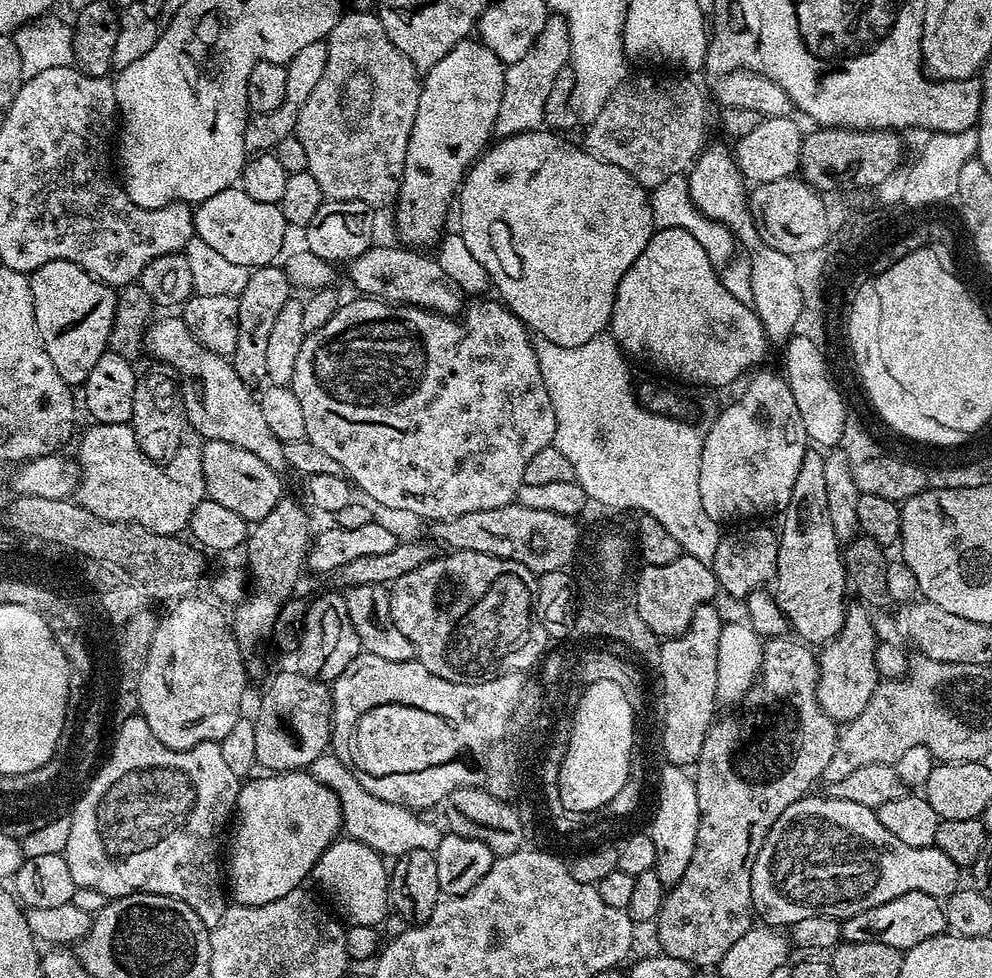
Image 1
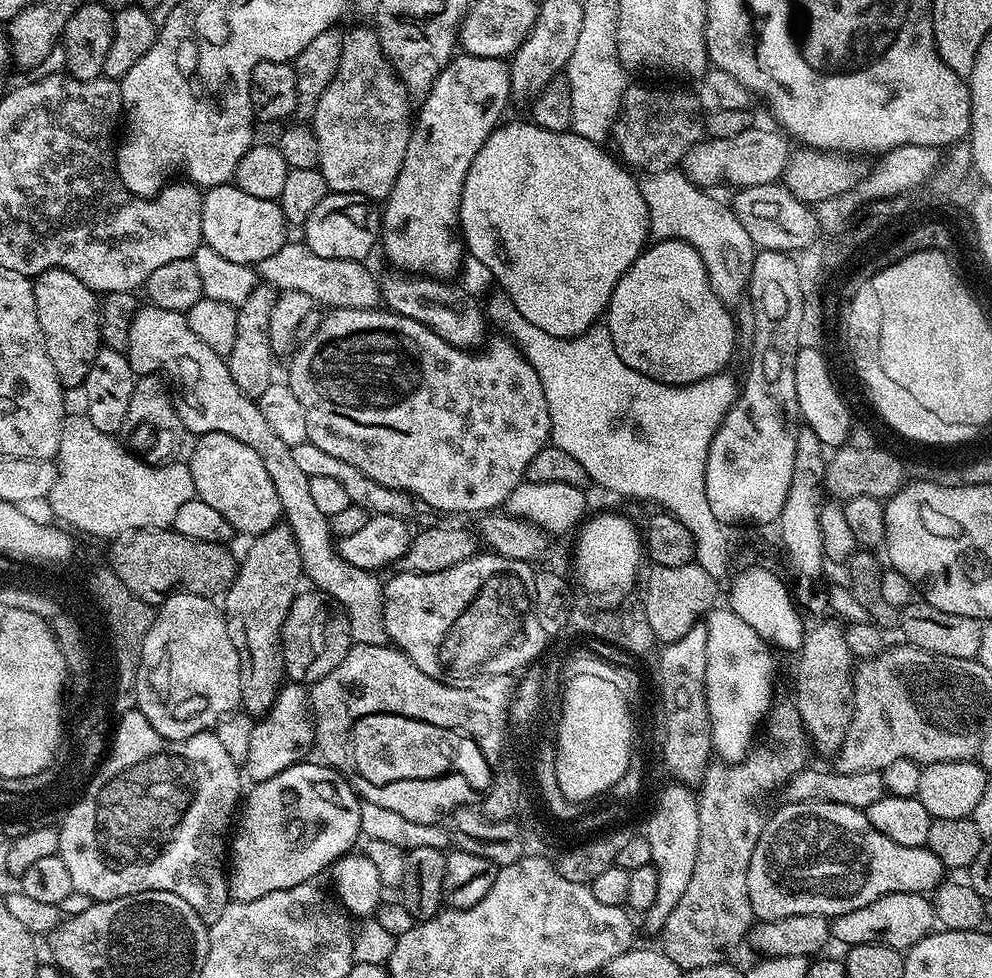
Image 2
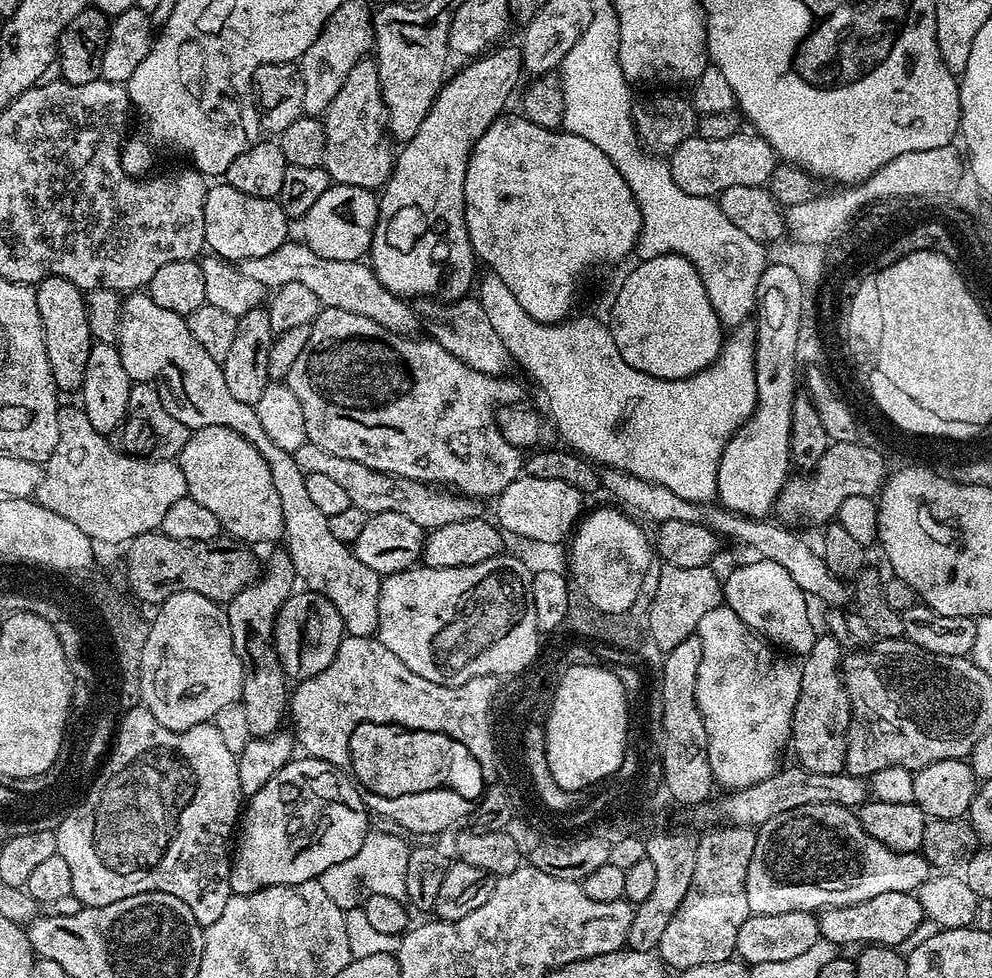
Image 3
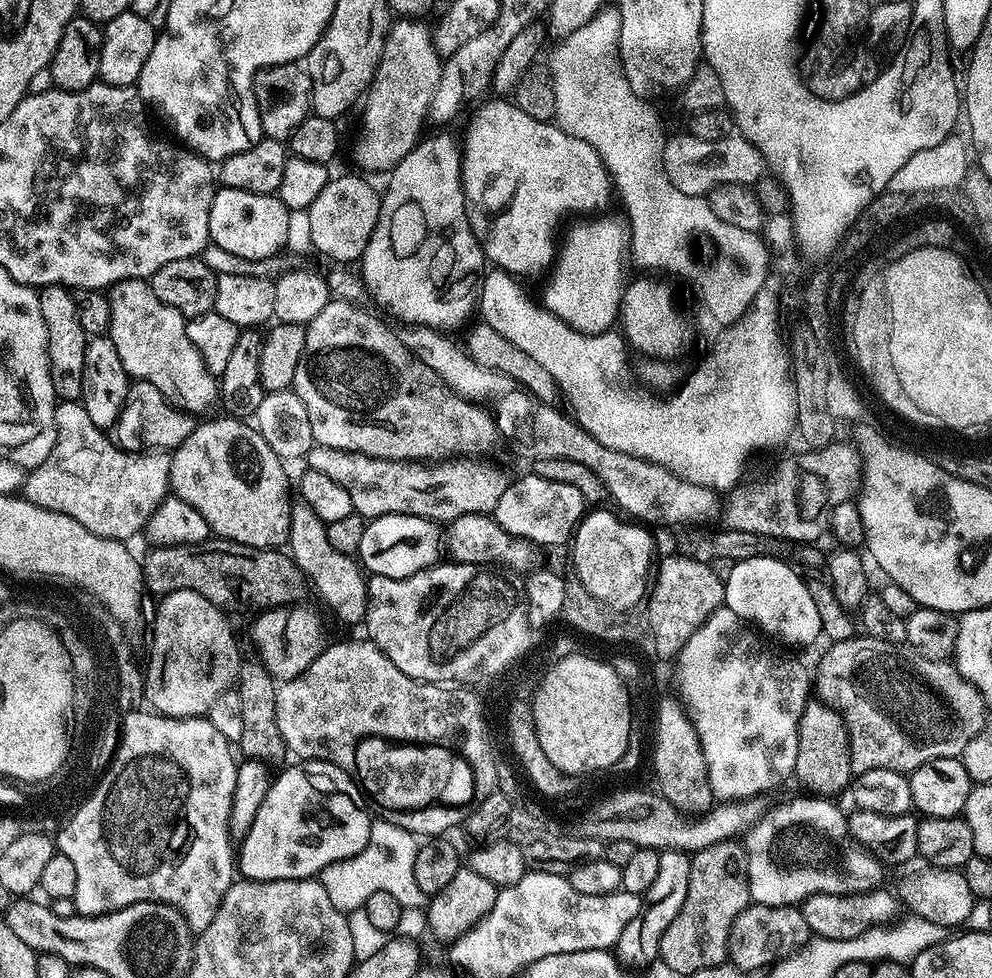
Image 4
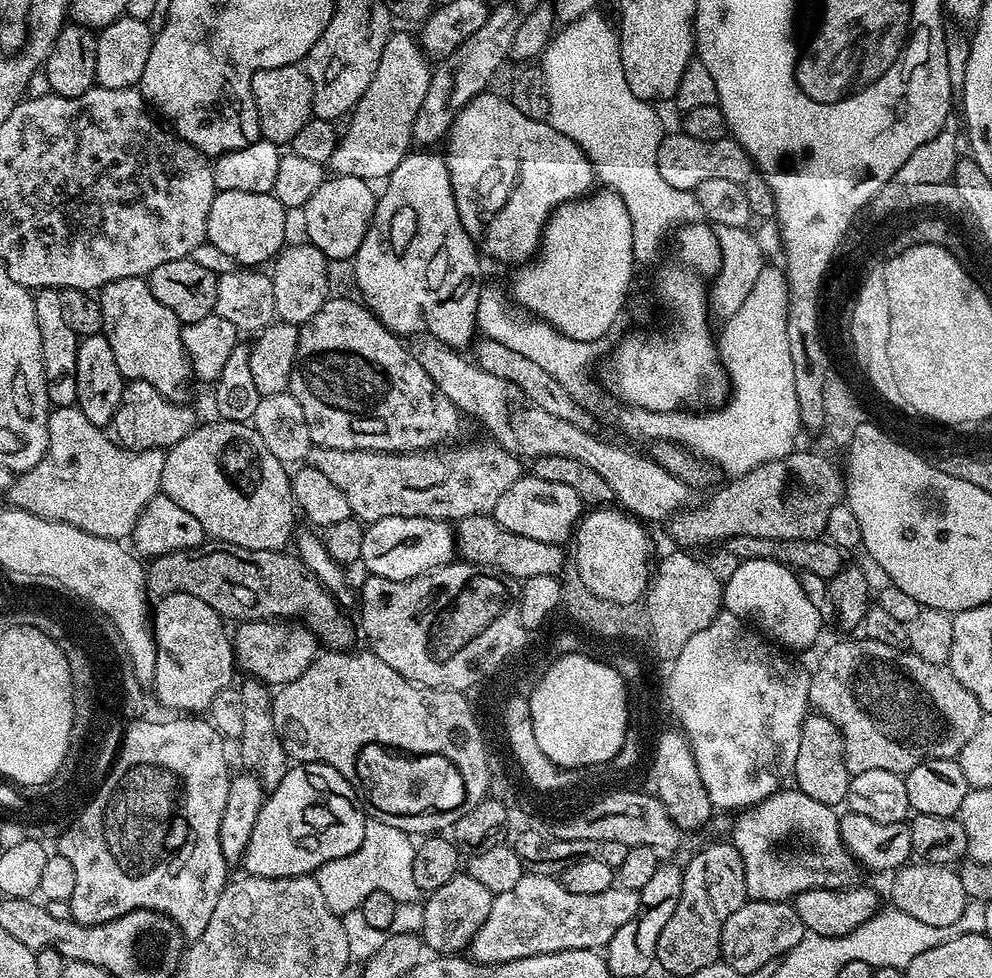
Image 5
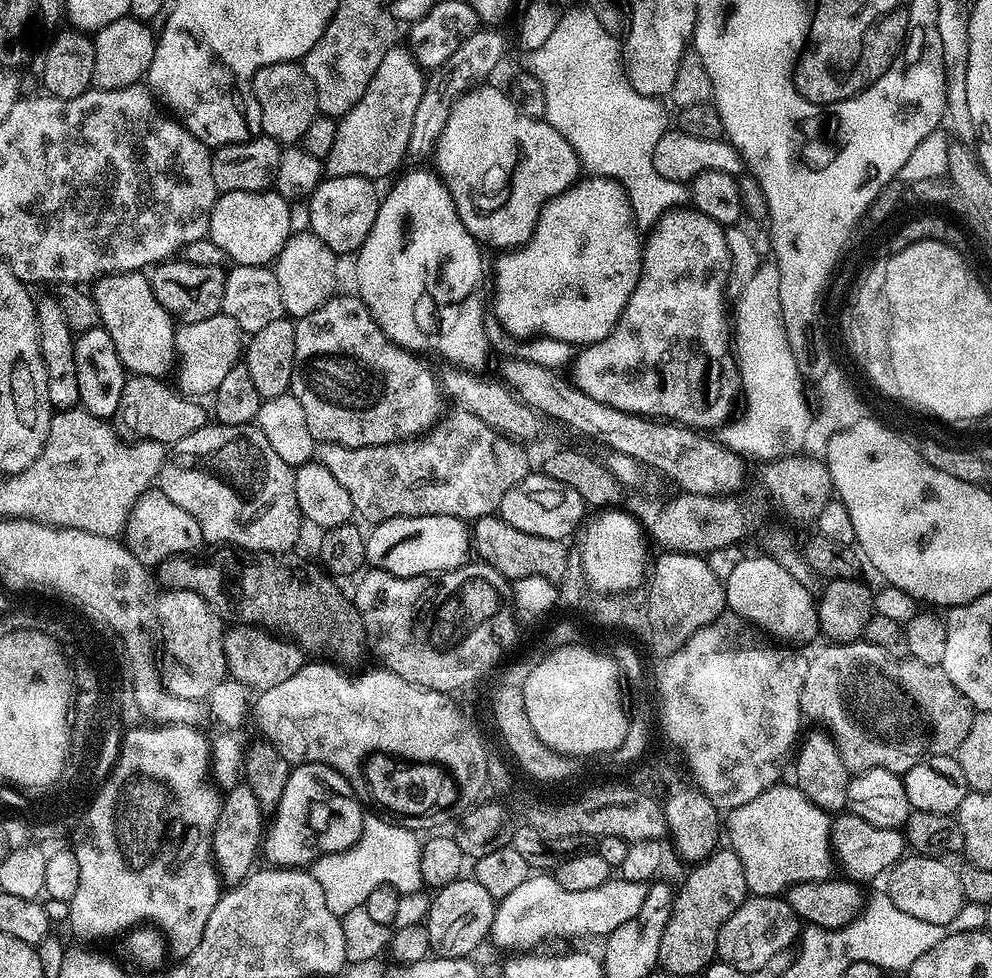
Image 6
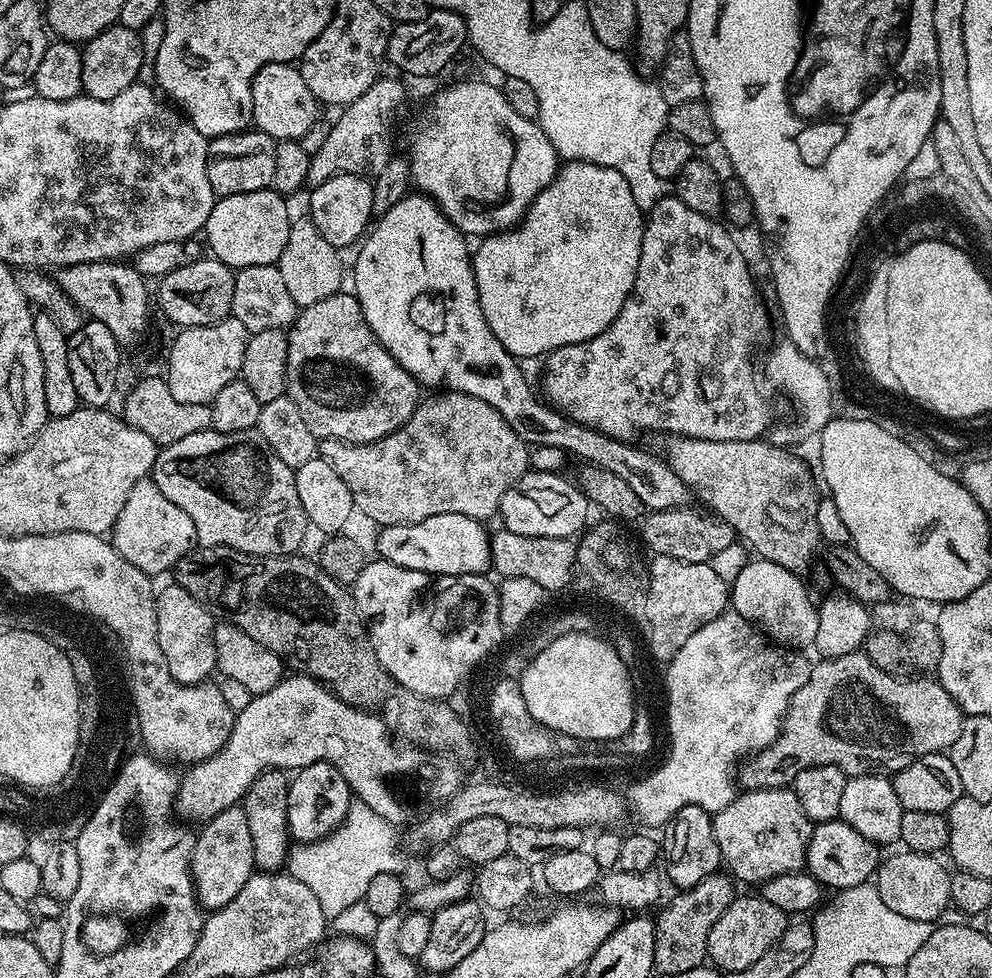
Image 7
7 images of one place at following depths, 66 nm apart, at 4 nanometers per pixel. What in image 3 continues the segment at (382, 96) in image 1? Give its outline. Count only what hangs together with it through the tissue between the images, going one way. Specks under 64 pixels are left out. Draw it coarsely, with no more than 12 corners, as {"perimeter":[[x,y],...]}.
{"perimeter":[[375,59],[322,121],[329,181],[383,189],[394,144]]}

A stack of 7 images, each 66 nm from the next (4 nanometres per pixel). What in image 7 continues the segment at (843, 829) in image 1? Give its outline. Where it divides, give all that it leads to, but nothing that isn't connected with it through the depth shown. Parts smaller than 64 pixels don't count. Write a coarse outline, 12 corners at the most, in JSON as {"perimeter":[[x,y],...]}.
{"perimeter":[[791,787],[741,791],[712,825],[759,886],[799,872],[814,824]]}

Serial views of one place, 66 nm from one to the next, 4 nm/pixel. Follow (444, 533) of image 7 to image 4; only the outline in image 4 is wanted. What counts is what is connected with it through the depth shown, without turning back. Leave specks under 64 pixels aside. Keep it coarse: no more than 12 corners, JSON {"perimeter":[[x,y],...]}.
{"perimeter":[[371,517],[358,560],[371,575],[410,578],[441,556],[437,521]]}

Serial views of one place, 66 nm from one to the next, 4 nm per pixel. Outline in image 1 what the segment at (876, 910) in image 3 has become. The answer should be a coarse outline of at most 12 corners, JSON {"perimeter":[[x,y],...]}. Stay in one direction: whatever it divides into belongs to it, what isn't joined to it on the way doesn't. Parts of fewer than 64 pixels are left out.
{"perimeter":[[911,892],[843,917],[847,942],[907,950],[941,935],[943,903]]}

